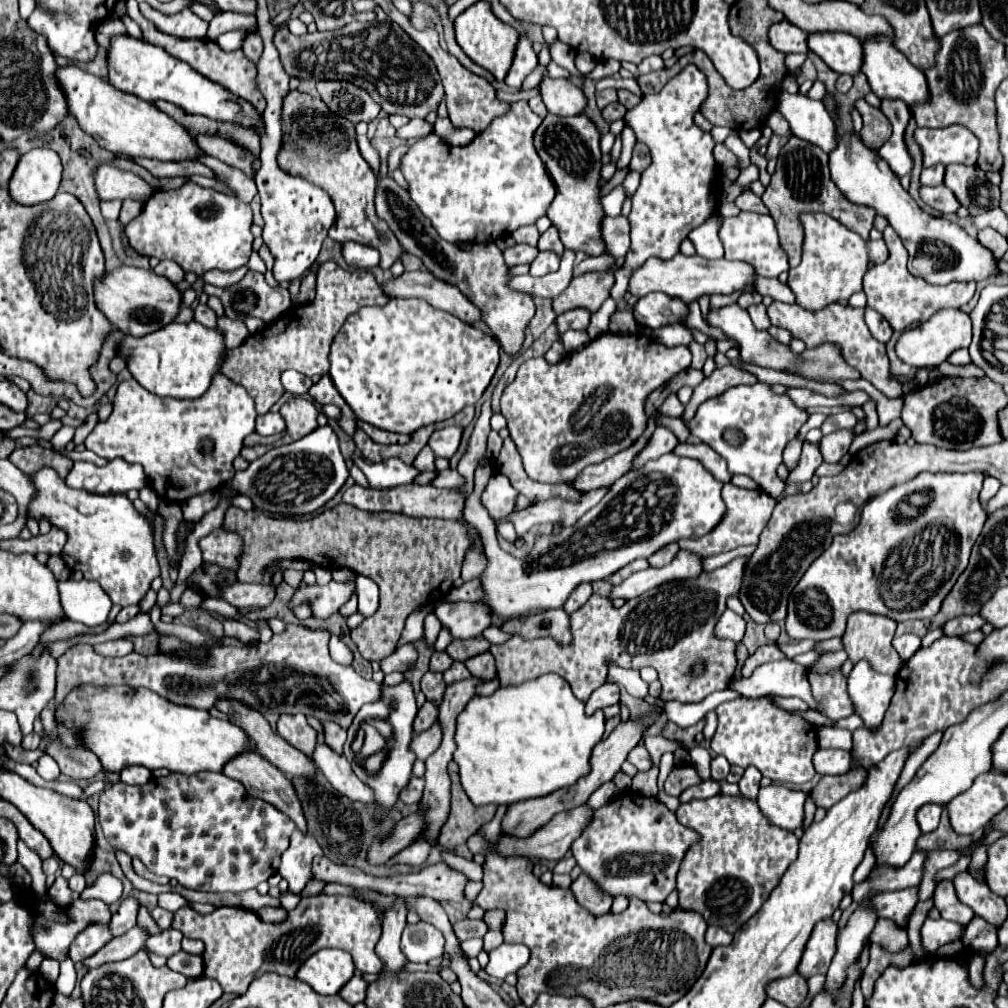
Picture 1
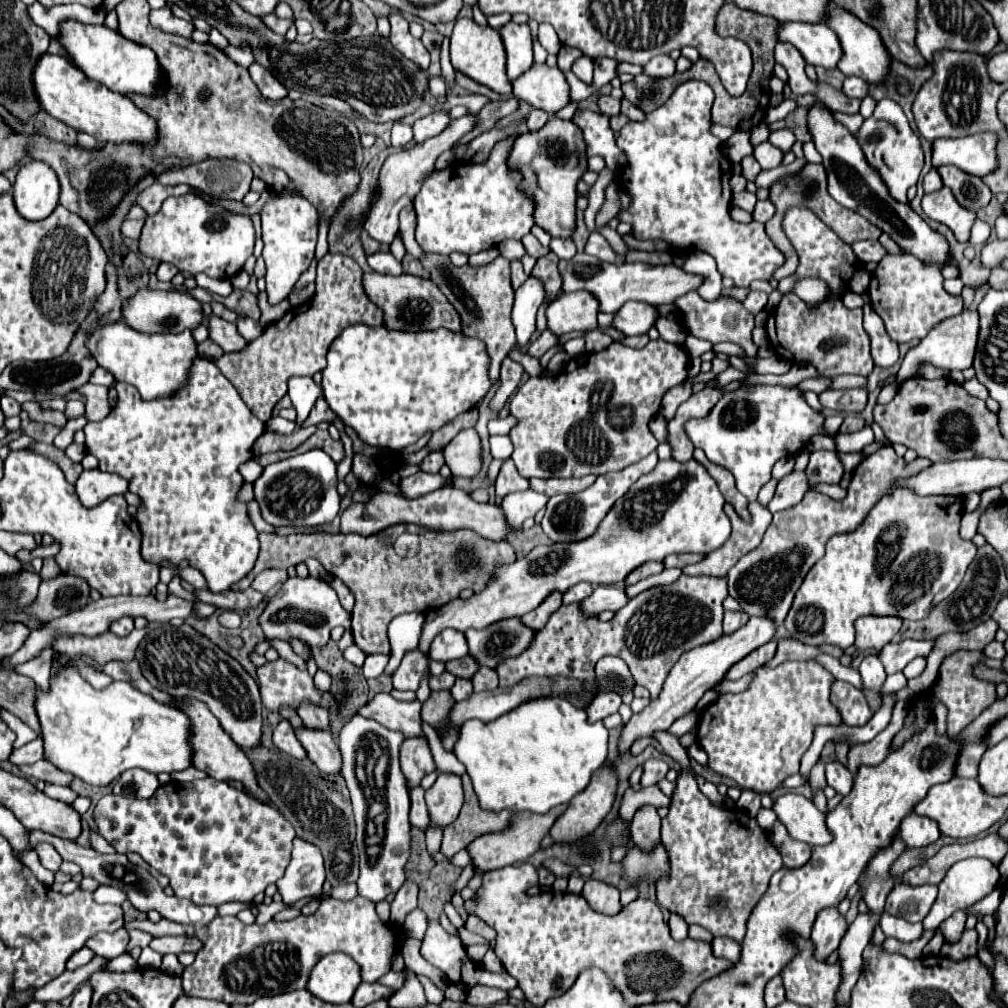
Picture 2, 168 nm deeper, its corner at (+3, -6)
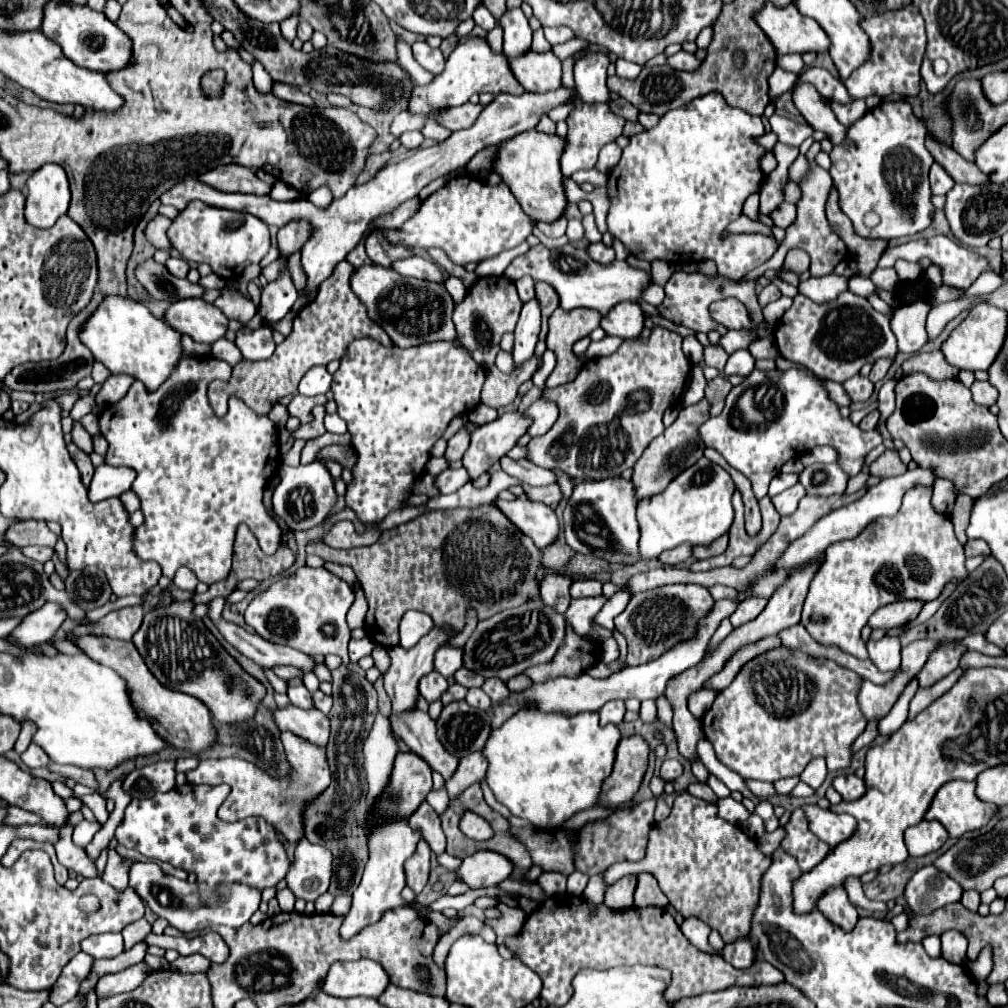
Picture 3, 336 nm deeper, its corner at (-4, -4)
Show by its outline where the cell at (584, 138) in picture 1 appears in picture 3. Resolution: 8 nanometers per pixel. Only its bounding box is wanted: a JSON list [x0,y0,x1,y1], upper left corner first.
[495,131,567,223]

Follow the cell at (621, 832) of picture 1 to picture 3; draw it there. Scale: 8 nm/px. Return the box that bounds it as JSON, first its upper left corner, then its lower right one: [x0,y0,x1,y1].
[679,921,711,951]

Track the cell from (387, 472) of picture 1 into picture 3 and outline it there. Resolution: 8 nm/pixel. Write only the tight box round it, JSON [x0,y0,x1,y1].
[435,467,469,495]

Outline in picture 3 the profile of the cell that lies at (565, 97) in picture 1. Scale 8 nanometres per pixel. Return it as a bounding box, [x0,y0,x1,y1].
[509,51,561,93]

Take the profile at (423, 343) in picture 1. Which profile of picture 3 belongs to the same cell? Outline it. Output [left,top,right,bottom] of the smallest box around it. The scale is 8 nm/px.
[331,337,485,523]

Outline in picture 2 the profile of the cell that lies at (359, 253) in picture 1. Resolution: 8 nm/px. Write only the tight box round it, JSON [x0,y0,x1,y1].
[368,253,404,275]

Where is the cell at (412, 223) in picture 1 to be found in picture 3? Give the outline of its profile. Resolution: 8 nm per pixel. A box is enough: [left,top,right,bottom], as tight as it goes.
[453,275,523,353]

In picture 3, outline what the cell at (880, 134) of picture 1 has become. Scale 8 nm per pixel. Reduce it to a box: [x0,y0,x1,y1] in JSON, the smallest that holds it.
[797,67,851,103]

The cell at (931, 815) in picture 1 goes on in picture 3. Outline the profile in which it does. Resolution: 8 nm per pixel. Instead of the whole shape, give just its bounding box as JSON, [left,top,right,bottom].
[905,821,947,857]

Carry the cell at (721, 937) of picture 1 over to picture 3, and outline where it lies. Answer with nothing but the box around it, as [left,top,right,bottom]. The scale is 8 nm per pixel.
[721,939,755,969]

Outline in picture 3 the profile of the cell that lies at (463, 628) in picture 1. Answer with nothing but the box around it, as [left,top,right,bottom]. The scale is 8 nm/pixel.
[435,645,463,677]

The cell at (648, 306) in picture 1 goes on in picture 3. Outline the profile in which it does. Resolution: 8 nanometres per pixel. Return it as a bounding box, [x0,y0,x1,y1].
[601,301,645,339]

